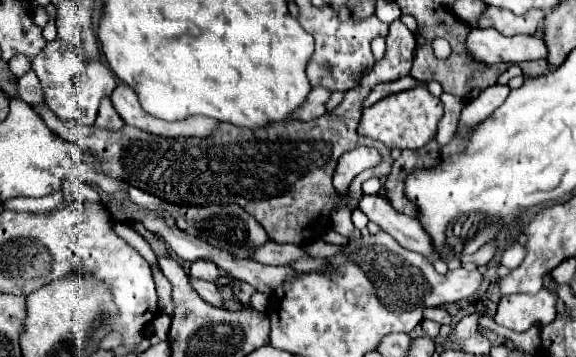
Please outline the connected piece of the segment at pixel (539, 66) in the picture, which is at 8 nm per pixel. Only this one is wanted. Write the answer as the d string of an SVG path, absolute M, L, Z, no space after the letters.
M529 61L529 63L521 63L521 69L523 69L523 75L525 77L537 77L537 75L543 75L547 71L547 61Z

